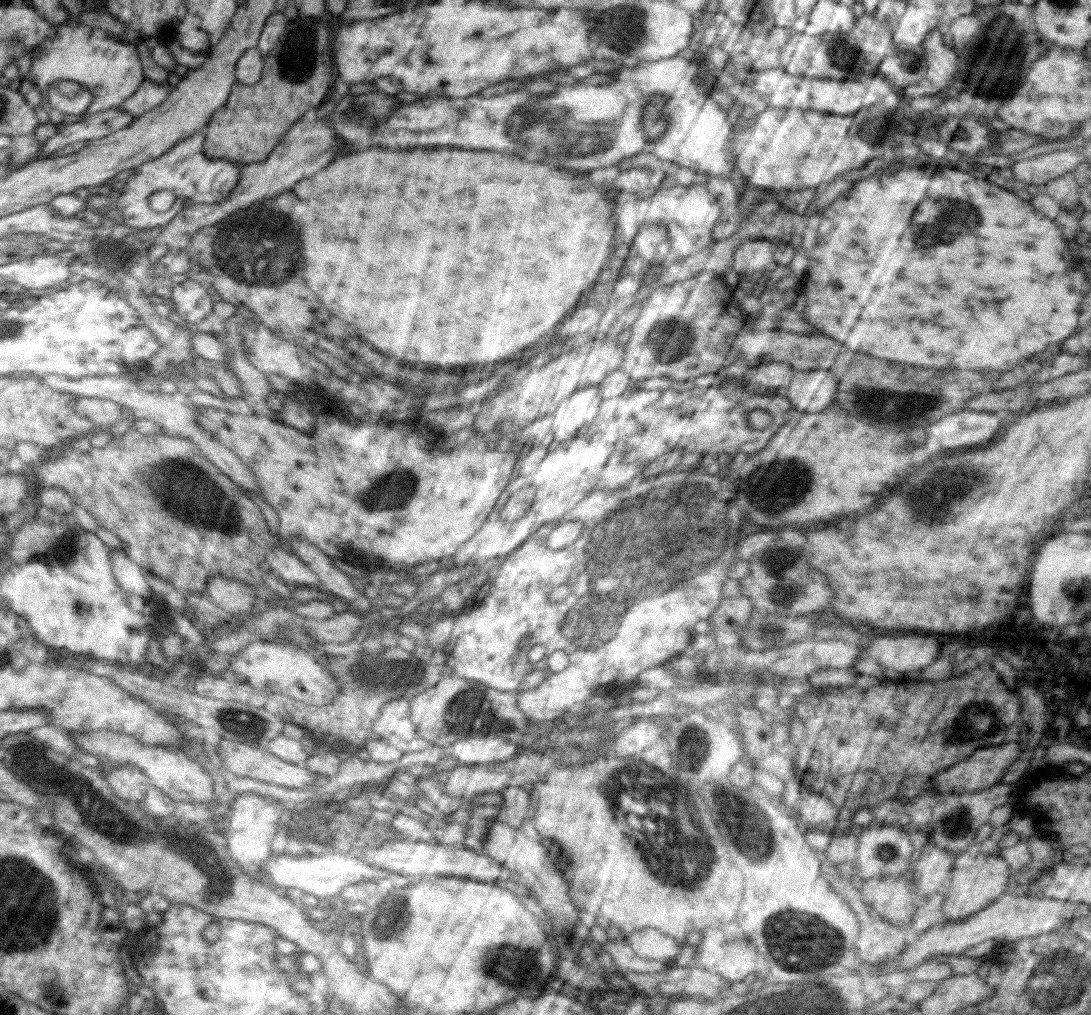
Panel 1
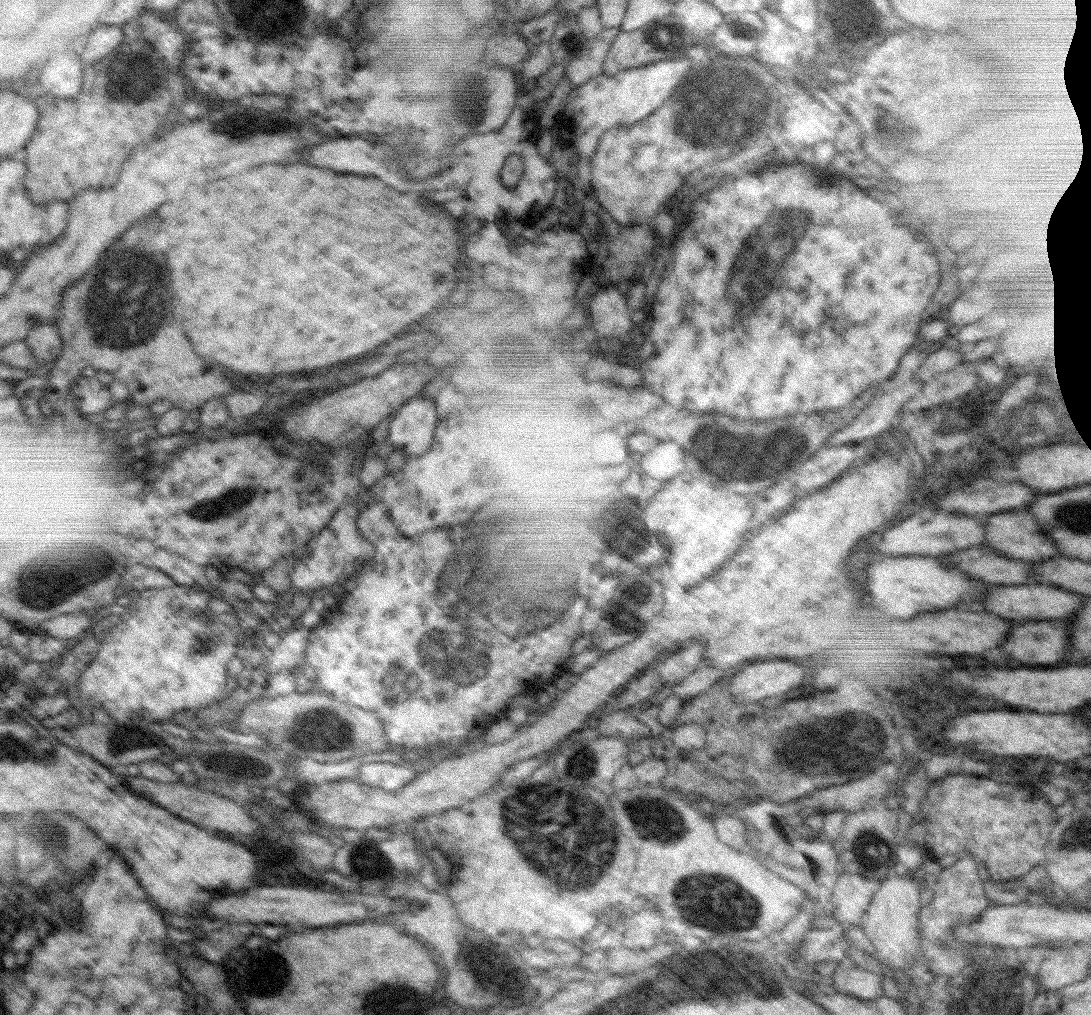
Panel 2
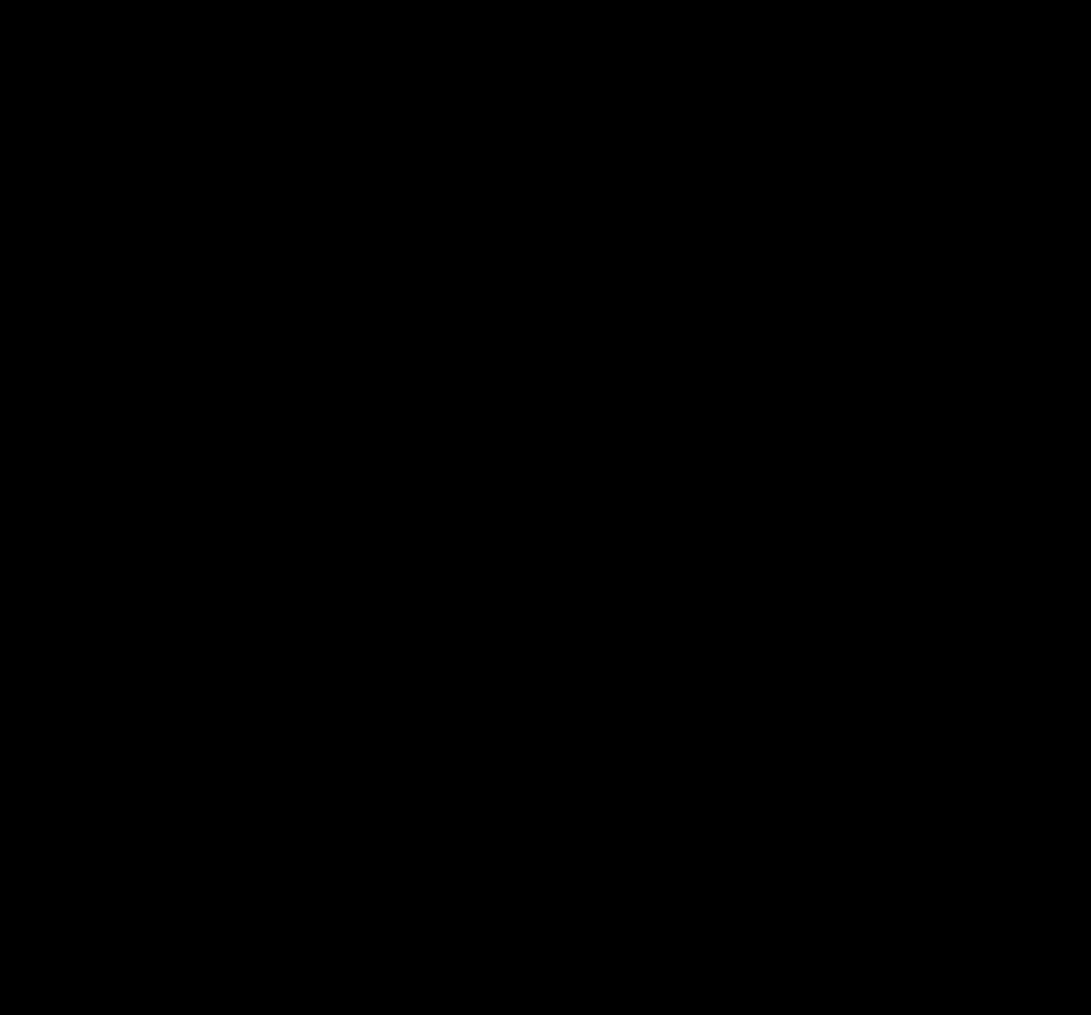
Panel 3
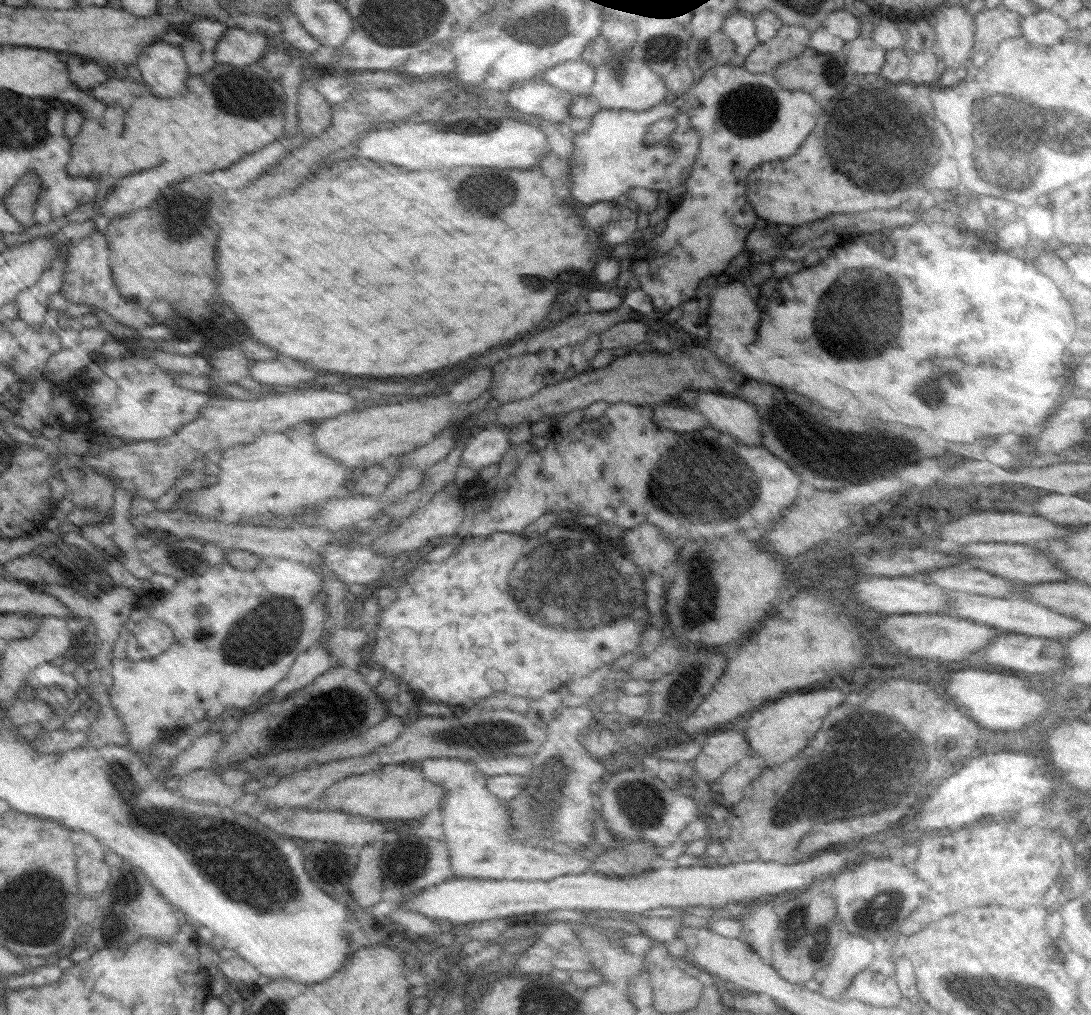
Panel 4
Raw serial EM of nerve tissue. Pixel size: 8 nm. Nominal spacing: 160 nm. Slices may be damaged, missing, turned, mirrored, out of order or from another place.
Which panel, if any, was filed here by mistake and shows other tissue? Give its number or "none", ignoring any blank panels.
none

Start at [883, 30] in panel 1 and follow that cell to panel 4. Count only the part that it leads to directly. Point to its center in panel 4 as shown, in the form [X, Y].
[864, 56]

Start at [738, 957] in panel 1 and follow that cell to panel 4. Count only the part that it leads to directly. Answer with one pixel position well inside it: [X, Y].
[674, 991]

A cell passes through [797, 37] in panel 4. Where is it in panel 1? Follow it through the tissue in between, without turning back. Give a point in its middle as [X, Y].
[764, 53]

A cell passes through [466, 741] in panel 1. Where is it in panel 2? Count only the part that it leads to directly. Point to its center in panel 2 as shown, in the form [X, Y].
[379, 775]

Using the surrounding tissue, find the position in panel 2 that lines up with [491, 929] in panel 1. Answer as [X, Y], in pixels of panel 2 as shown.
[382, 954]

